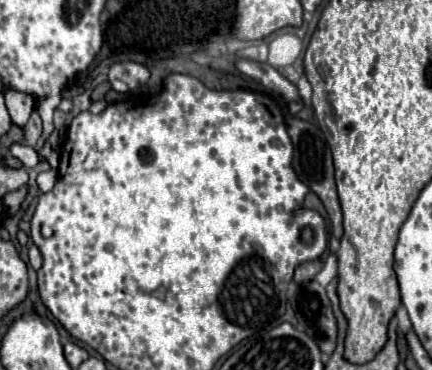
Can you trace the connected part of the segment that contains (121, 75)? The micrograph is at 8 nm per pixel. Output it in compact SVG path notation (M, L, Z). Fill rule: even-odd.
M116 62L109 68L109 83L117 92L131 92L149 80L149 70L138 62Z

